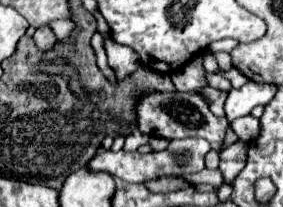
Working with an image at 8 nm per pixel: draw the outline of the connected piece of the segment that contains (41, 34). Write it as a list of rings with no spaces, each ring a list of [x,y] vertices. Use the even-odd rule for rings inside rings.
[[[50,25],[38,27],[36,33],[34,33],[34,41],[36,41],[36,45],[38,45],[40,51],[50,51],[58,43],[58,39],[56,39],[54,31],[50,29]]]

